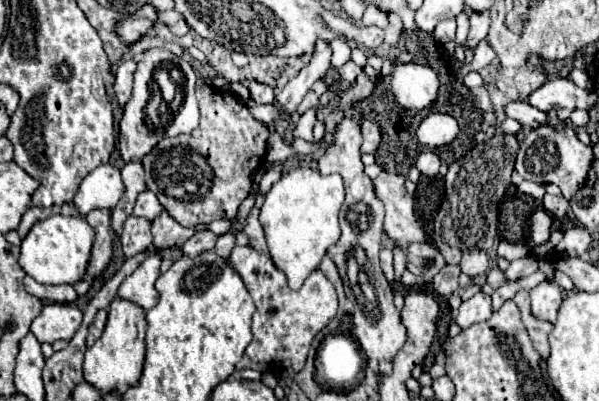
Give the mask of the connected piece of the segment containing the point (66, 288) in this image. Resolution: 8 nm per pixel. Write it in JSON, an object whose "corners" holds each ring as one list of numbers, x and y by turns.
{"corners":[[26,276,24,278,24,288,28,294,40,298,40,300,50,300,50,302,58,302,58,304,70,304,74,302,78,296,74,292,74,288,70,284,62,284,62,286,46,286,36,282,34,278]]}

